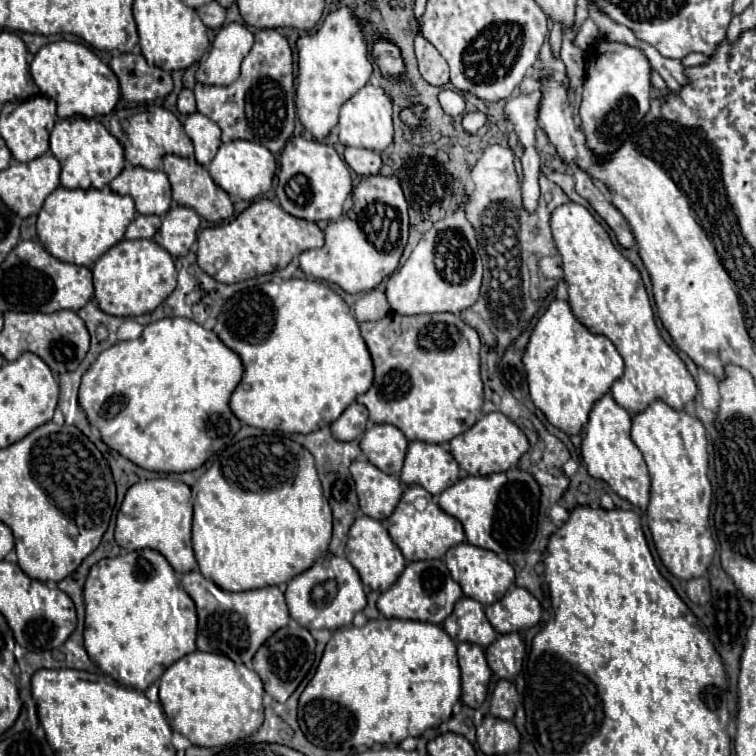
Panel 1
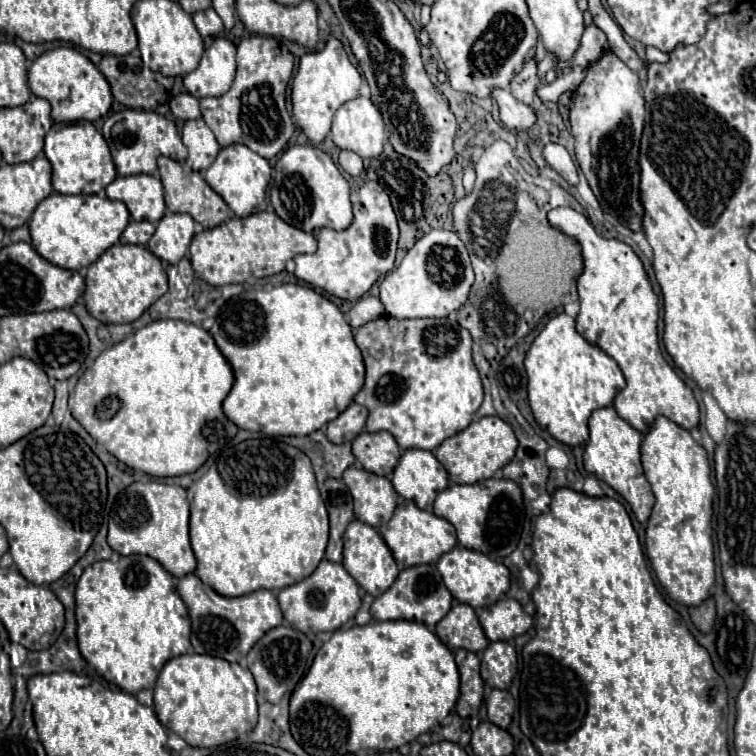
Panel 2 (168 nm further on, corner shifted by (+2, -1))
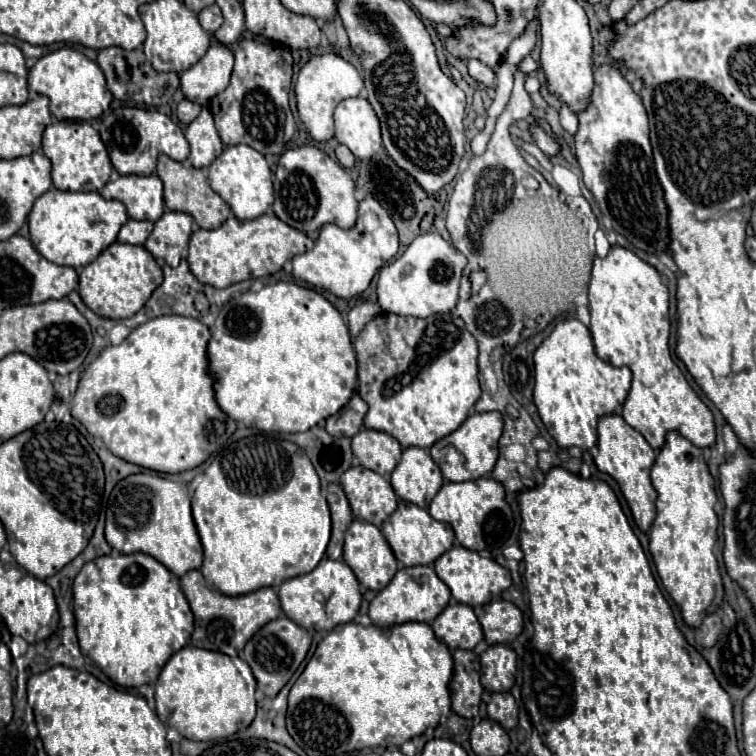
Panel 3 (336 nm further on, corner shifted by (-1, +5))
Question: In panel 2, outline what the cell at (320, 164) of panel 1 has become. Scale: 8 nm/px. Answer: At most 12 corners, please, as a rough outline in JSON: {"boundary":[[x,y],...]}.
{"boundary":[[312,144],[276,162],[270,202],[304,230],[352,224],[350,184]]}

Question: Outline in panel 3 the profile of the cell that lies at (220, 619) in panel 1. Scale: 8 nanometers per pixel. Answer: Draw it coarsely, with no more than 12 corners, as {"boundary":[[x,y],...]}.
{"boundary":[[199,570],[181,576],[195,614],[191,644],[239,656],[281,614],[271,588],[211,590]]}

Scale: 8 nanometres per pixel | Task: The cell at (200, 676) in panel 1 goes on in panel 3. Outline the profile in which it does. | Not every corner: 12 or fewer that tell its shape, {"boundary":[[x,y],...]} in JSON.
{"boundary":[[185,646],[155,684],[157,716],[189,740],[255,718],[241,658]]}

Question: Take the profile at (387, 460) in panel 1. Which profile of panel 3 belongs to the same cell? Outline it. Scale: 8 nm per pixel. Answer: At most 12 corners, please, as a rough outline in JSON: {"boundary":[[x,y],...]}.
{"boundary":[[377,430],[353,436],[361,466],[381,476],[393,472],[403,452],[393,436]]}

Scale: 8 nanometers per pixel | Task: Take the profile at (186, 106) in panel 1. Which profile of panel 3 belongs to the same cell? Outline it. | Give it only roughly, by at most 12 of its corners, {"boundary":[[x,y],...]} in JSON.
{"boundary":[[181,100],[177,118],[183,124],[191,124],[201,112],[201,104]]}

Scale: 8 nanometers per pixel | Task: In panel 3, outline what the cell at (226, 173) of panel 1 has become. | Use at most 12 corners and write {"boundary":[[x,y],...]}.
{"boundary":[[227,146],[209,186],[239,220],[273,204],[273,174],[251,146]]}

